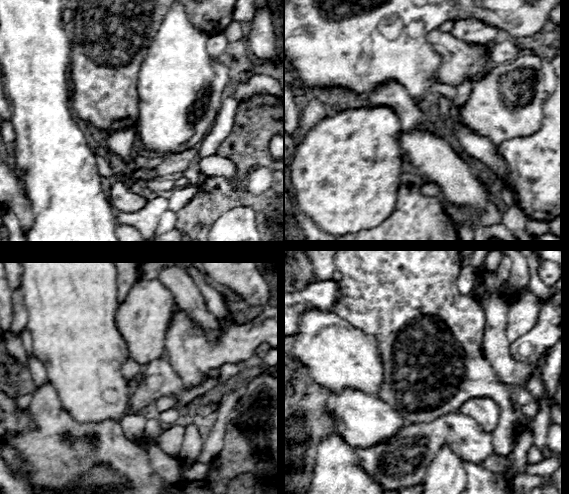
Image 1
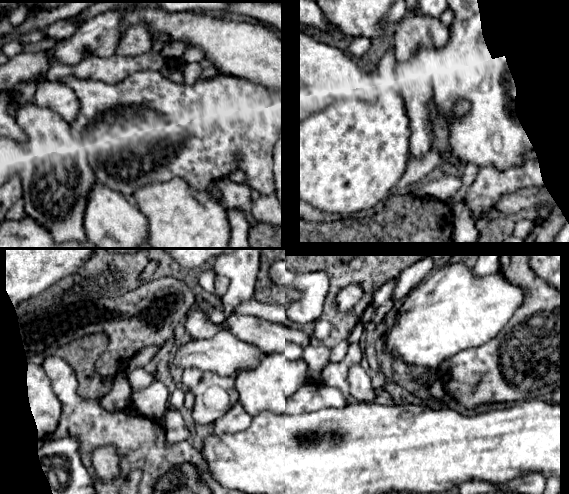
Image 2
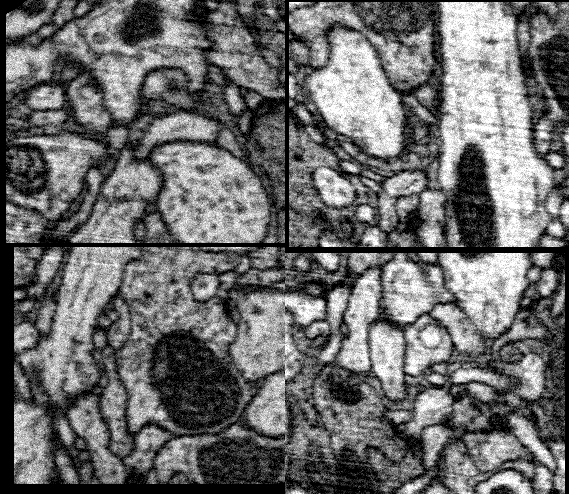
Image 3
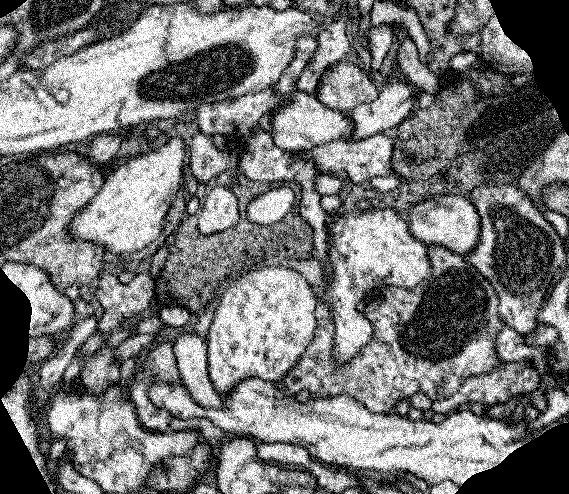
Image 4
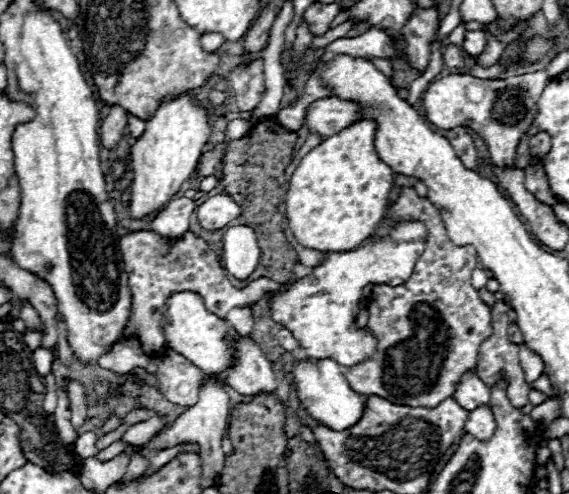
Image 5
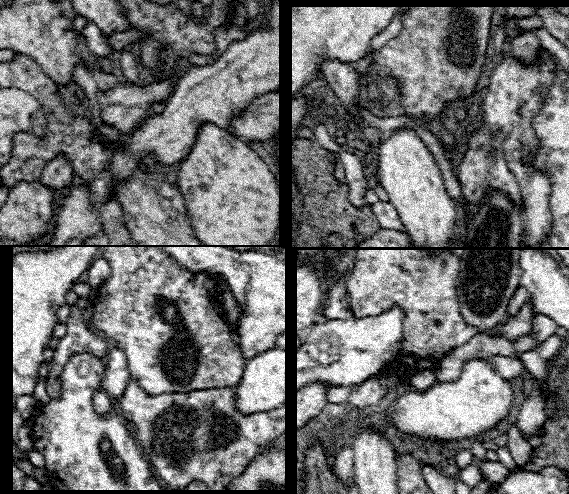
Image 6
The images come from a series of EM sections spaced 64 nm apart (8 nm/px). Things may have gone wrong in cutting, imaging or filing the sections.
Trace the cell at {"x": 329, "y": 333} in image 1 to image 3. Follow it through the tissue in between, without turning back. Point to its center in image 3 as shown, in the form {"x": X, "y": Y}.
{"x": 276, "y": 333}

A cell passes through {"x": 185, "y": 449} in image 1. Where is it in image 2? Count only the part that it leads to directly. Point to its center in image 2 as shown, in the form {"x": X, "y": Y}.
{"x": 140, "y": 379}

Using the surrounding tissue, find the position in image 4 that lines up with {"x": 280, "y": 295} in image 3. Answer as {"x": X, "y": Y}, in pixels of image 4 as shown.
{"x": 346, "y": 252}

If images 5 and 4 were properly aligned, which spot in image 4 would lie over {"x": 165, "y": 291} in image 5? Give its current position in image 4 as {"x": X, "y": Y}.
{"x": 267, "y": 122}

